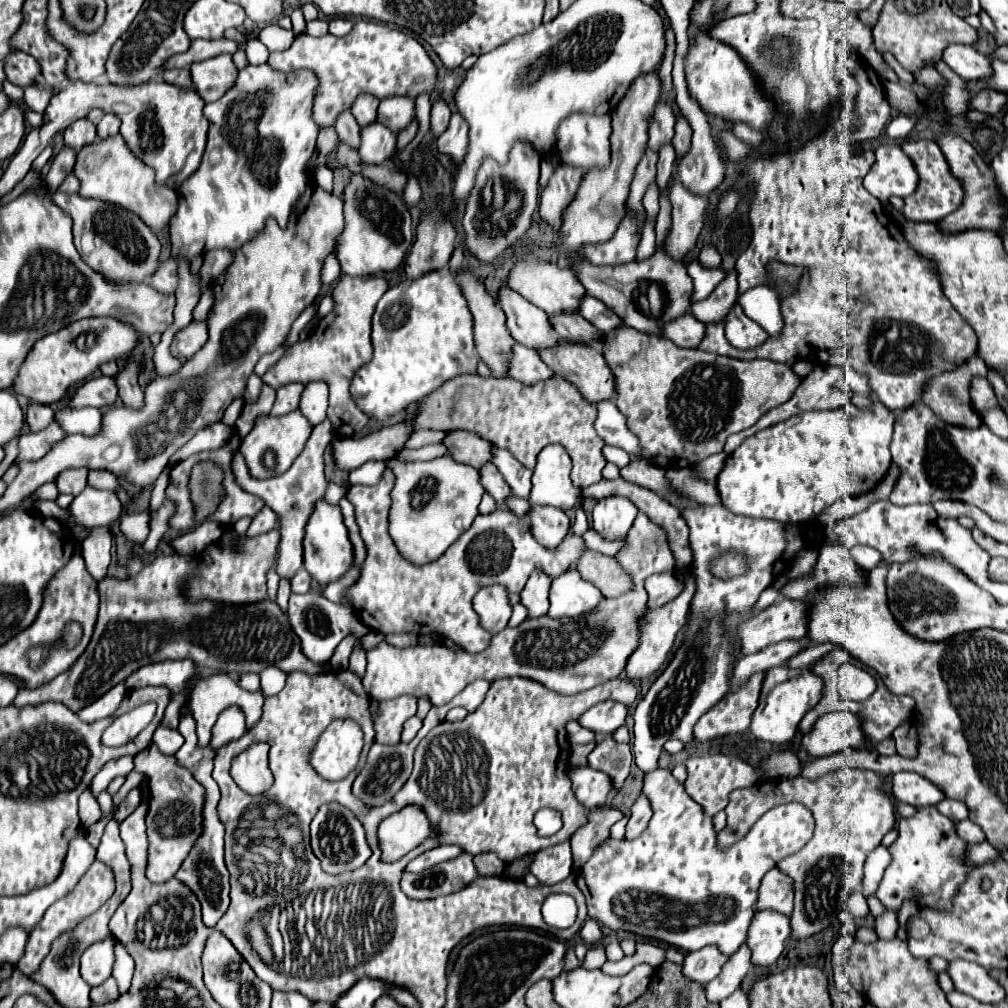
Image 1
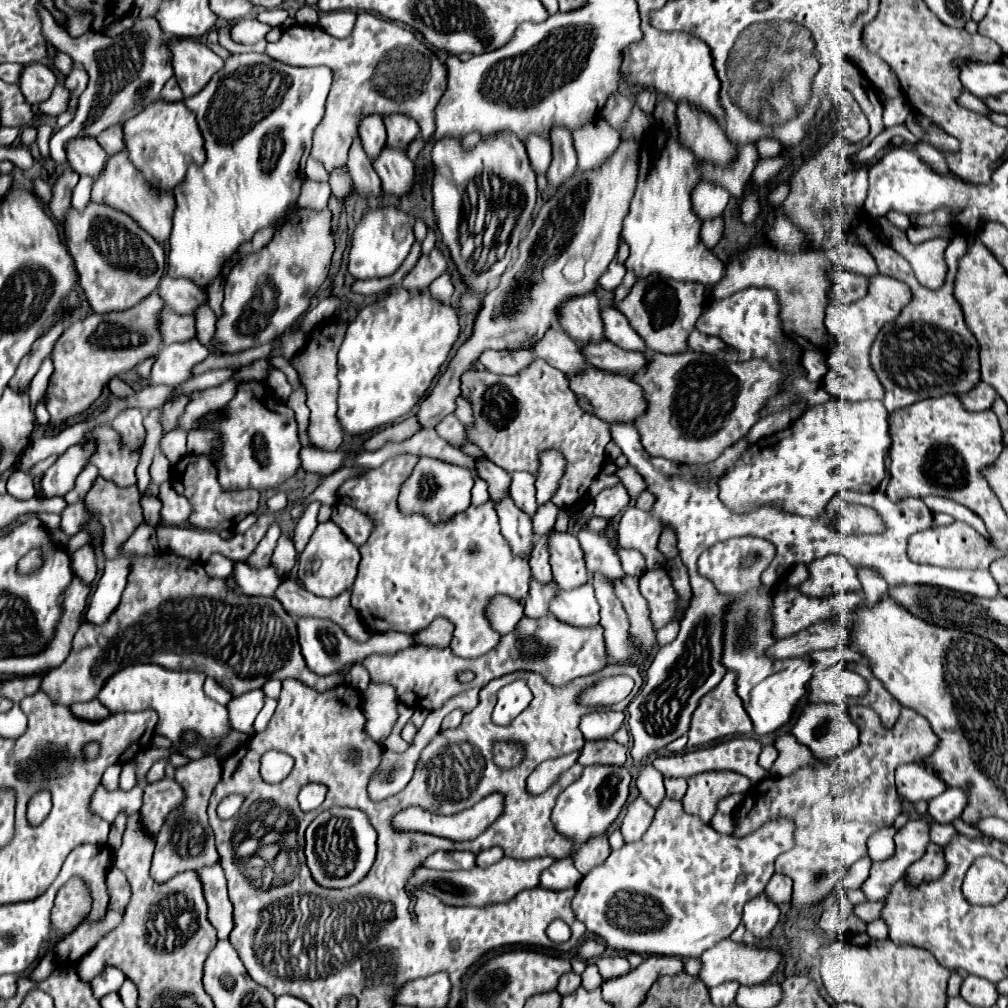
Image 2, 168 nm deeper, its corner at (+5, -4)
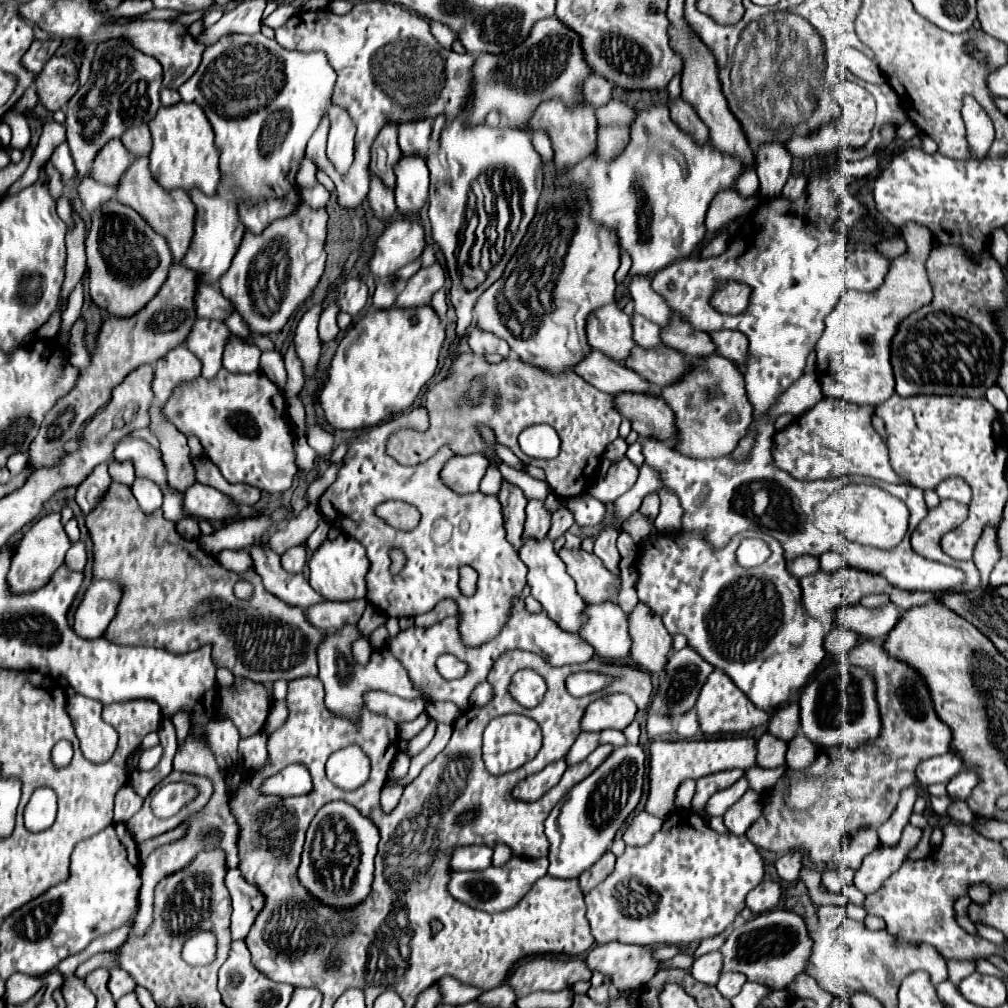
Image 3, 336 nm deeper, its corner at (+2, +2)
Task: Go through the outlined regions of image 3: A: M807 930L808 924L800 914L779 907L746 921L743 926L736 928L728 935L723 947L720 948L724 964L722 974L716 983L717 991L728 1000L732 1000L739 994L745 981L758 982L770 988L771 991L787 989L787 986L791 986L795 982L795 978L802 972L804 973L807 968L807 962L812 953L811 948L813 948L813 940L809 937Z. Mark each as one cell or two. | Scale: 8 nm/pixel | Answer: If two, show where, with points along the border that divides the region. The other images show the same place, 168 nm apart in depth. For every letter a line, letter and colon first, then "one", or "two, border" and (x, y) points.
A: two, border (722, 972), (740, 972), (748, 980)

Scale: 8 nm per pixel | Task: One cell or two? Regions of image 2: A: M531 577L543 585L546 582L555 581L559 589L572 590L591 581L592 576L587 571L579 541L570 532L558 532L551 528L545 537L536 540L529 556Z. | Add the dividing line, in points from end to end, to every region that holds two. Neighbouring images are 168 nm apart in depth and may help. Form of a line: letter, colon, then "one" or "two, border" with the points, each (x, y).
A: two, border (546, 536), (546, 551), (553, 580)

